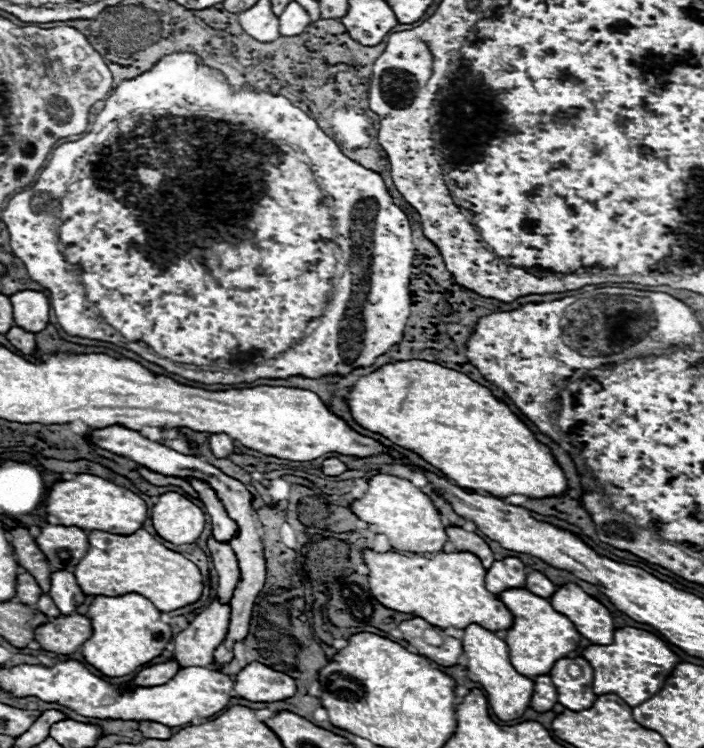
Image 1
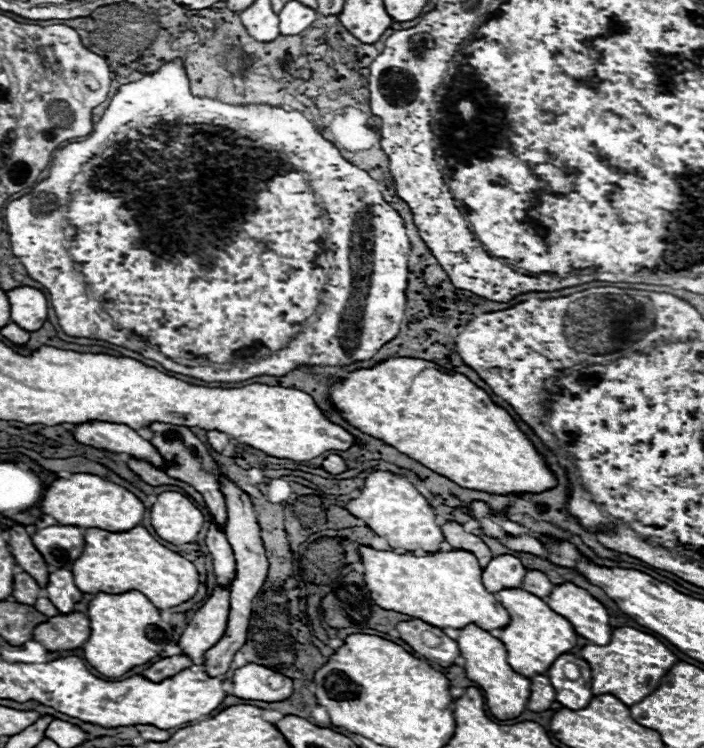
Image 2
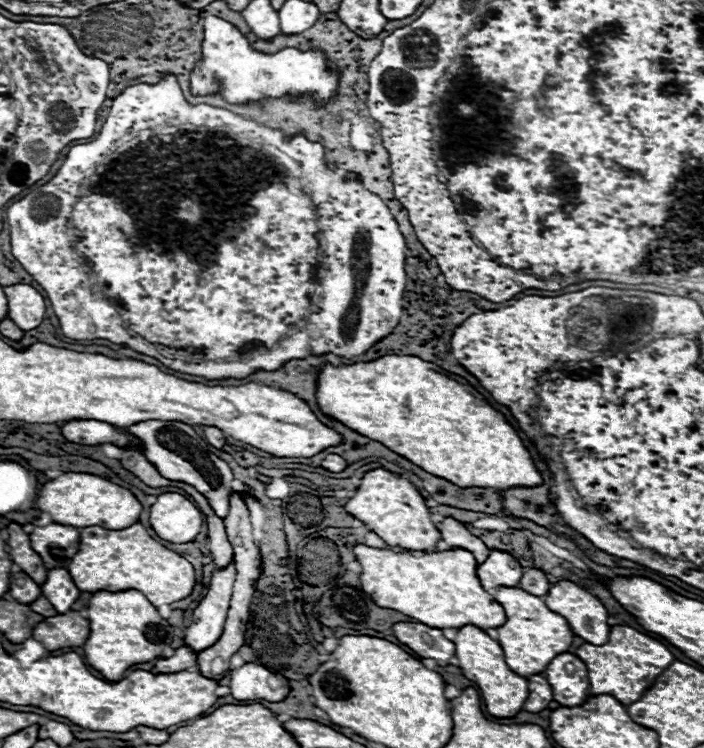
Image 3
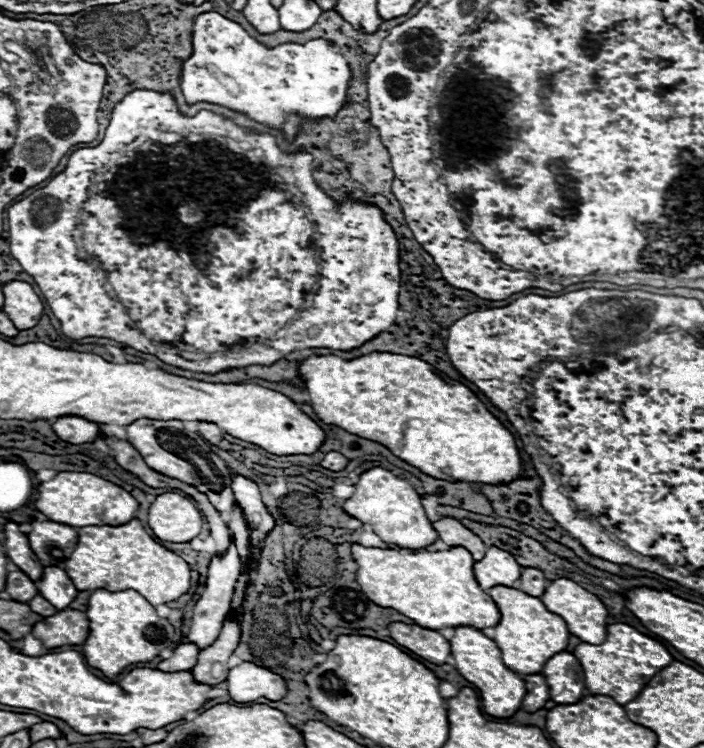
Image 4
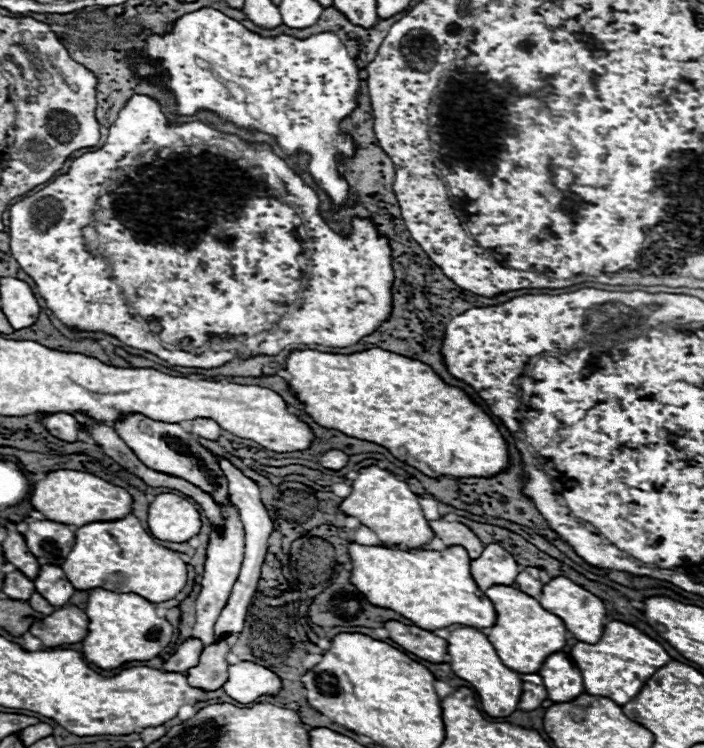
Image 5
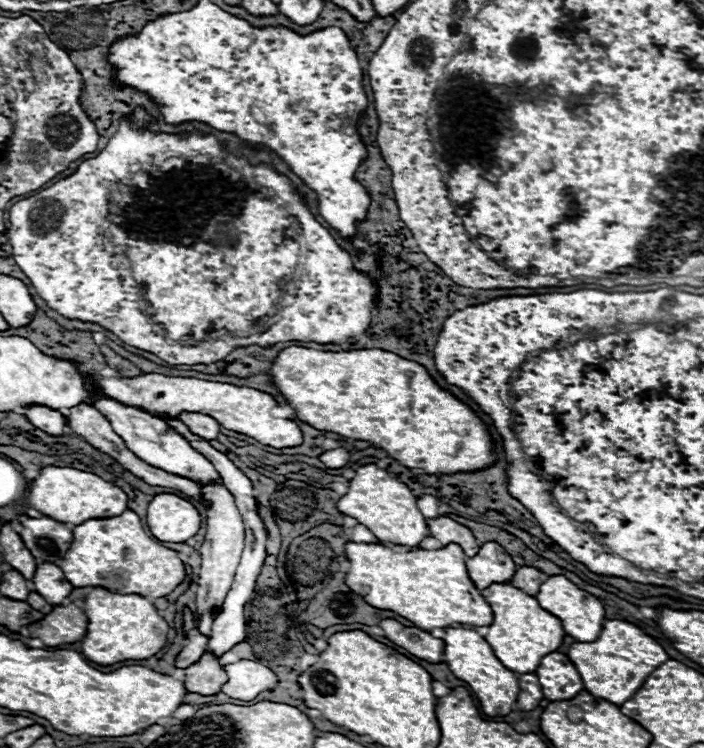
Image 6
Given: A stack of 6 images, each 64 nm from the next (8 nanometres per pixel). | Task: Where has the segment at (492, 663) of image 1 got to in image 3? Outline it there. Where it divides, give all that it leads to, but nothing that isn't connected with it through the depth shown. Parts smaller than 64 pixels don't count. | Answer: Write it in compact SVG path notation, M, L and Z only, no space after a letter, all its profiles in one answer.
M474 626L458 628L458 634L452 642L454 642L454 654L458 658L458 668L468 680L472 680L478 686L486 712L496 718L516 716L522 710L524 700L528 696L528 680L518 676L506 666L502 646L496 640L492 640L484 630Z

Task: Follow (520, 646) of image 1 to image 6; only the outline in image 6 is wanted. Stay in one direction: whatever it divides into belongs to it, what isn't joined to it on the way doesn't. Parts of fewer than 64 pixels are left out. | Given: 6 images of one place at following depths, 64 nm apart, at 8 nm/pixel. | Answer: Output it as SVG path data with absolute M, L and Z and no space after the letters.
M490 584L480 592L494 612L494 620L488 626L484 640L490 644L494 656L516 674L536 672L542 656L558 650L564 638L564 628L556 616L540 608L534 596L520 592L510 584Z

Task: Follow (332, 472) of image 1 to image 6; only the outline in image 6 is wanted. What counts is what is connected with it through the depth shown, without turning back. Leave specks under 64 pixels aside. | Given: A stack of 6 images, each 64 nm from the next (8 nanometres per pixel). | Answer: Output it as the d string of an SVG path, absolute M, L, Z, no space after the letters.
M334 448L334 450L328 450L324 454L320 454L320 460L328 466L328 468L342 468L348 460L350 460L350 450L346 448Z

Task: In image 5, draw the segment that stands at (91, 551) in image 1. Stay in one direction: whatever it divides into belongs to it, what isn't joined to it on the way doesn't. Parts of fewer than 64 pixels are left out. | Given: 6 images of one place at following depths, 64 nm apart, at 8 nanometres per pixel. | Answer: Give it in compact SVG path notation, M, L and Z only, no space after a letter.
M128 514L122 520L110 520L110 522L90 522L80 526L76 532L76 540L72 546L72 552L68 554L68 558L64 560L64 564L60 566L66 574L66 578L72 582L72 586L76 590L90 590L90 588L104 588L110 592L134 592L144 596L150 602L164 602L174 598L186 584L188 580L188 570L186 564L180 560L178 552L168 550L164 546L160 546L140 524L140 520L134 514Z

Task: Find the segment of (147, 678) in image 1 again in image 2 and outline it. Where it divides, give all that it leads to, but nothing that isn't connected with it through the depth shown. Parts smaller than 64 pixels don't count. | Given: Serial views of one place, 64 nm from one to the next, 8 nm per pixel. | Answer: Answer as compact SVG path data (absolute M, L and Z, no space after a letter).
M178 654L172 658L162 658L160 662L152 664L148 670L144 670L144 676L152 682L160 682L172 674L182 672L184 668L190 668L190 666L192 666L192 660L186 654Z

